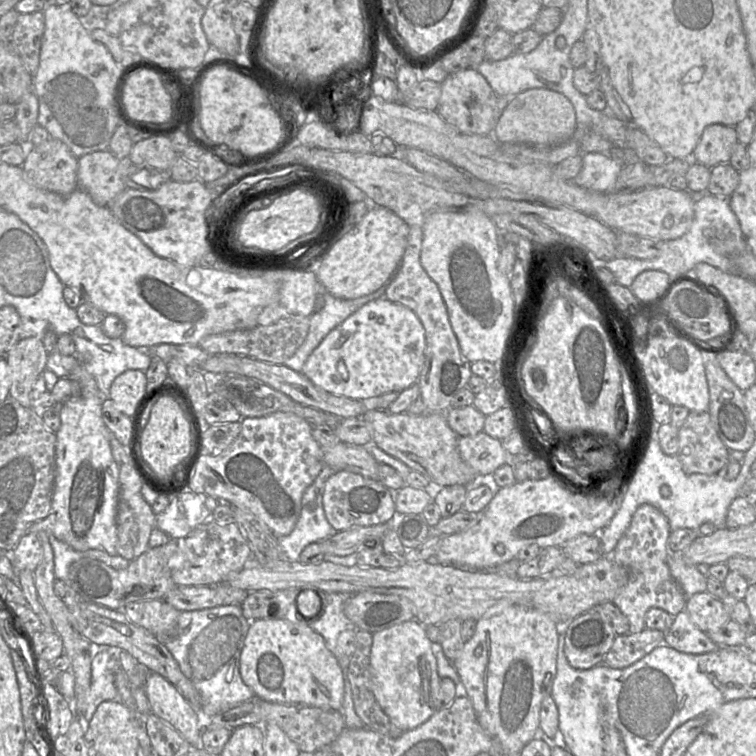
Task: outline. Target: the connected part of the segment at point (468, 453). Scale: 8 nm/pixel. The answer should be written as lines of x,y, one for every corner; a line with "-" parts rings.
481,431
473,436
458,438
458,451
476,475
490,476
497,468
509,462
510,455
503,449
501,440

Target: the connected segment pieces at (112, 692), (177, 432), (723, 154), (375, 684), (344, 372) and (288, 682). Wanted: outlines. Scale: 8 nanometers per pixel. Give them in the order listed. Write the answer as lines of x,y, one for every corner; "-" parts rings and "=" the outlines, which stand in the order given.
101,650
91,663
91,685
87,695
87,708
79,720
86,732
97,707
104,701
117,700
118,691
114,683
114,673
120,667
119,661
108,650
=
161,397
148,412
149,420
140,439
140,454
158,478
170,484
190,454
191,429
180,405
171,397
=
723,124
709,125
704,129
691,160
709,169
718,164
729,163
737,143
735,127
=
411,619
373,633
370,653
372,691
391,722
404,732
417,728
437,711
441,678
426,627
=
385,297
372,300
334,328
306,360
301,373
315,386
337,396
370,400
393,391
403,391
417,383
425,352
425,330
417,315
408,307
=
285,618
279,619
256,619
251,621
249,630
244,640
244,646
239,659
239,671
243,682
249,686
255,696
268,702
284,703
288,705
306,705
322,709
338,710
344,698
344,675
334,654
326,647
324,638
315,632
308,624
298,621
289,621

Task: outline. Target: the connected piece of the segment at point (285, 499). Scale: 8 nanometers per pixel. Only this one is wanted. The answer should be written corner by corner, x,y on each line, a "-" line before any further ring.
276,412
263,417
245,417
241,419
240,424
239,435
224,451
216,456
200,456
187,490
221,498
248,510
277,536
286,536
294,529
300,516
304,491
324,467
322,448
312,437
311,424
292,413

